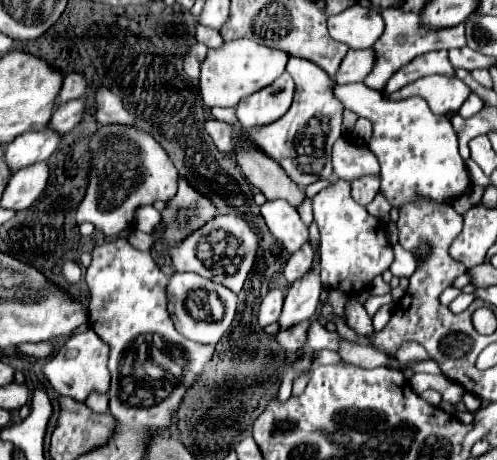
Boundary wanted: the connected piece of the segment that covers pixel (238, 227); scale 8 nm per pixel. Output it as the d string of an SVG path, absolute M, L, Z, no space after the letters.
M215 216L205 226L197 228L197 232L191 232L185 240L173 242L169 246L169 258L173 268L179 272L195 272L203 278L231 288L233 292L239 292L253 268L257 242L259 240L255 232L241 216Z

